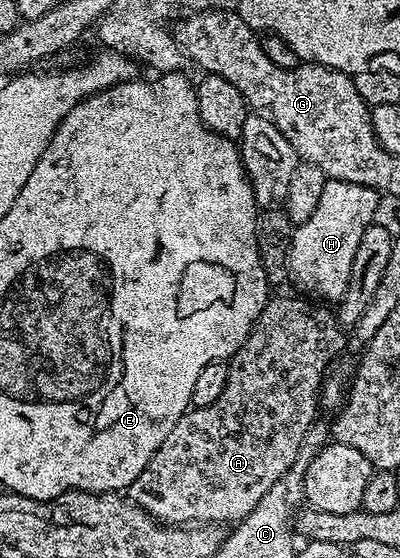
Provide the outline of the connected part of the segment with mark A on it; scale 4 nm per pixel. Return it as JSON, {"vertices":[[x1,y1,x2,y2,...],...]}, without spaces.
{"vertices":[[287,295,281,296,280,299,268,298,265,309,257,317,249,337,229,360,225,390,221,392,221,397,217,397,217,401,213,401,213,405,188,410,187,414,181,417,181,421,177,421,177,425,173,425,169,437,165,437,165,441,161,441,157,453,153,453,153,457,149,457,149,465,145,465,145,469,141,469,139,476,132,481,129,488,131,502,159,520,160,523,168,525,227,525,232,521,244,519,257,505,257,501,261,501,261,497,265,497,265,493,269,493,269,488,280,479,281,473,285,473,285,469,289,469,289,465,293,465,293,461,297,461,301,441,305,441,305,433,317,419,315,410,319,407,319,386,323,383,323,374,326,373,327,366,338,357,339,350,343,347,345,331,338,318,332,312,331,315,327,312,330,310,326,306,315,301,308,301,303,297,295,298,299,299,290,299]]}

